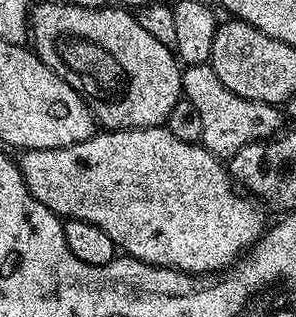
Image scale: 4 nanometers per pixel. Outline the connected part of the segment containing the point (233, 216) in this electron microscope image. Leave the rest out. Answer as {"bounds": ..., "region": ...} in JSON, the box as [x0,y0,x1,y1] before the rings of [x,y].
{"bounds":[18,126,266,274],"region":[[[146,126],[142,130],[96,132],[92,138],[82,140],[78,144],[70,144],[69,147],[26,150],[19,156],[21,158],[18,158],[18,165],[20,173],[24,175],[26,188],[30,188],[32,195],[42,204],[46,204],[46,208],[50,208],[50,212],[54,212],[64,220],[77,218],[102,228],[102,232],[106,232],[106,236],[110,236],[112,243],[123,251],[127,257],[137,258],[151,266],[165,266],[171,270],[181,270],[187,274],[216,274],[217,272],[223,272],[237,258],[241,257],[249,246],[252,246],[261,238],[266,229],[266,221],[264,222],[265,211],[247,193],[238,189],[237,183],[232,175],[228,173],[227,165],[216,155],[210,153],[200,142],[182,140],[164,126]]]}

